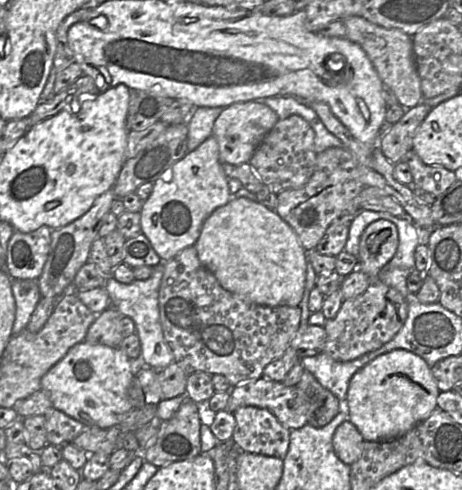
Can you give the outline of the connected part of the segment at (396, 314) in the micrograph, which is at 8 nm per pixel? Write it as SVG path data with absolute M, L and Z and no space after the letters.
M379 277L370 279L366 291L347 299L332 319L326 319L324 353L340 362L355 360L389 342L402 328L408 315L408 299Z

